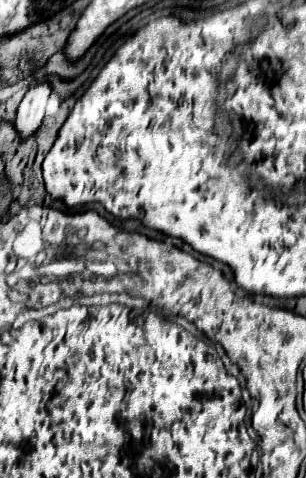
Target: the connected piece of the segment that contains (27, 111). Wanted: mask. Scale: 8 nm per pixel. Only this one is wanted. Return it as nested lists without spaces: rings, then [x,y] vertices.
[[[42,80],[42,82],[34,82],[28,88],[28,92],[24,94],[24,98],[18,106],[18,114],[16,114],[16,128],[20,130],[20,134],[24,138],[34,134],[40,128],[50,92],[52,92],[50,82]]]

